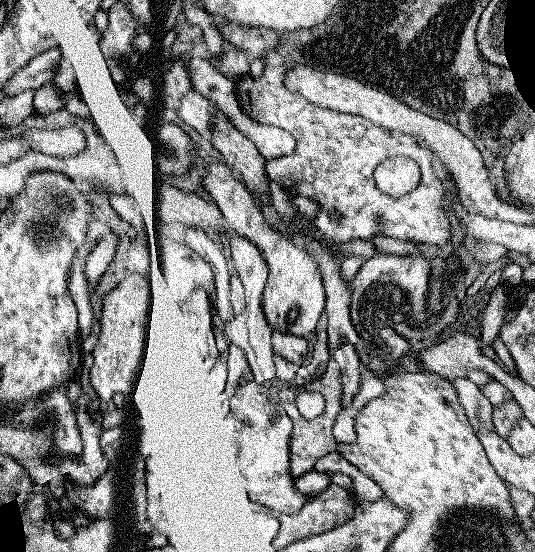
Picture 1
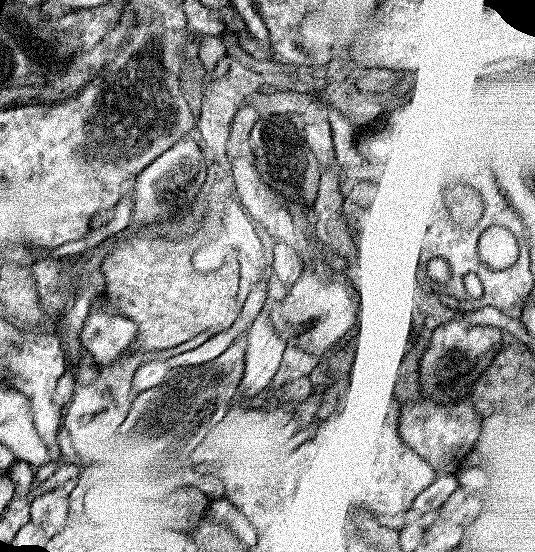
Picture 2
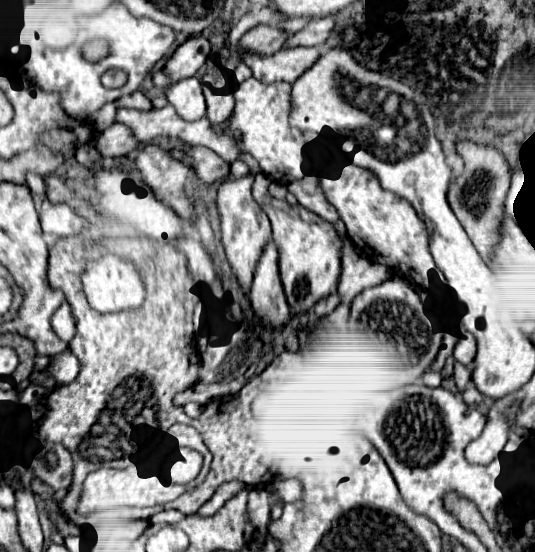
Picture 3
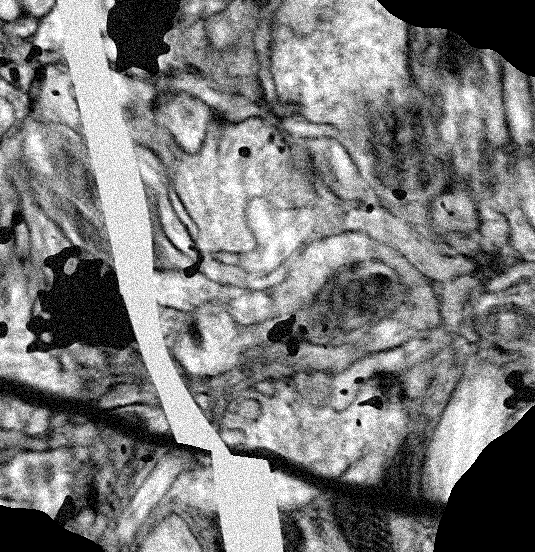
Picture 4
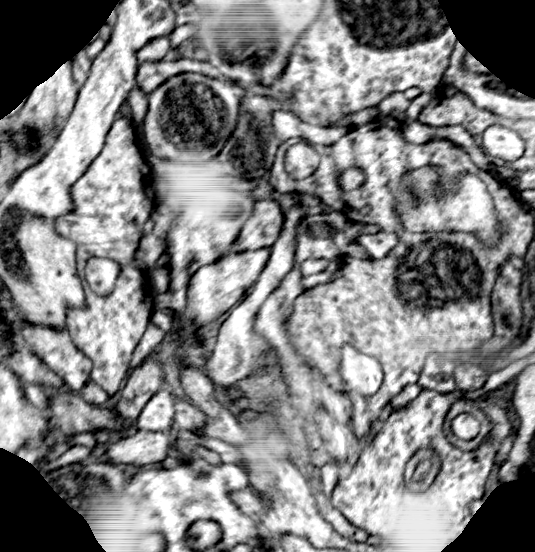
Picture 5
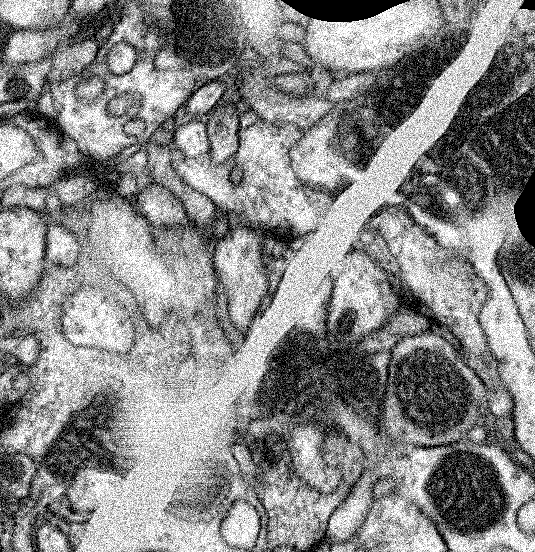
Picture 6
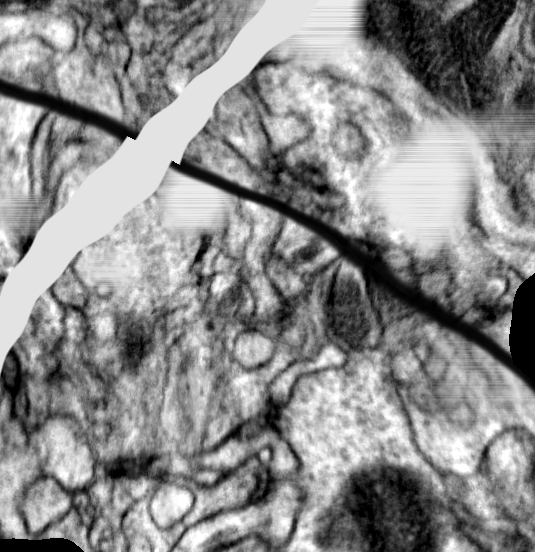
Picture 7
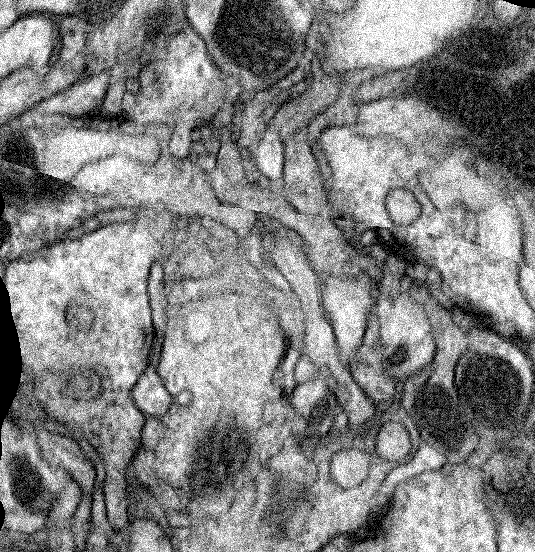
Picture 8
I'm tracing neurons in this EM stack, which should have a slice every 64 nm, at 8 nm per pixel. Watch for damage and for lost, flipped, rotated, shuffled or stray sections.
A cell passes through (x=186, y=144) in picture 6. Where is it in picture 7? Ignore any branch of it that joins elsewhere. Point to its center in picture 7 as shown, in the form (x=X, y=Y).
(x=180, y=77)

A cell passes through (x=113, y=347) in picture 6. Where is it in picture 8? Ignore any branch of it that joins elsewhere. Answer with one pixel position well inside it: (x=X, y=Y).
(x=200, y=326)

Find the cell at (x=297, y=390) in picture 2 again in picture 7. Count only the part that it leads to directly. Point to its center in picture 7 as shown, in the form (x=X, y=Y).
(x=268, y=302)

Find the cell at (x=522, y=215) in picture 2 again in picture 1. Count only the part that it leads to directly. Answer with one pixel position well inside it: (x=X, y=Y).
(x=336, y=92)

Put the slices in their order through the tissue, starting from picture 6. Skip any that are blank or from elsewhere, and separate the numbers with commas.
6, 3, 5, 8, 7, 1, 4, 2

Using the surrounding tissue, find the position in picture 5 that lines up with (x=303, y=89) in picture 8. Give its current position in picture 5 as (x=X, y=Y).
(x=89, y=437)

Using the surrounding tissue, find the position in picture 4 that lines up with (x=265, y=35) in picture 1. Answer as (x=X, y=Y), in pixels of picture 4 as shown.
(x=430, y=424)

